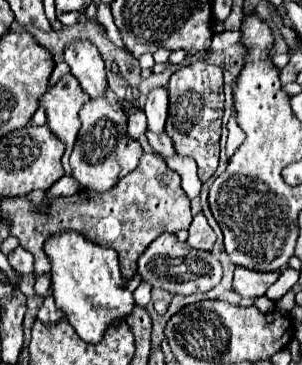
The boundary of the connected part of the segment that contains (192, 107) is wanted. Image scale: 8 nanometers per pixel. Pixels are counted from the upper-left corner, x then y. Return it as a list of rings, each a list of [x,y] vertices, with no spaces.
[[[193,62],[179,68],[169,80],[169,118],[165,132],[173,140],[175,152],[191,156],[199,168],[199,180],[213,176],[219,164],[219,138],[223,118],[223,72],[207,62]]]

